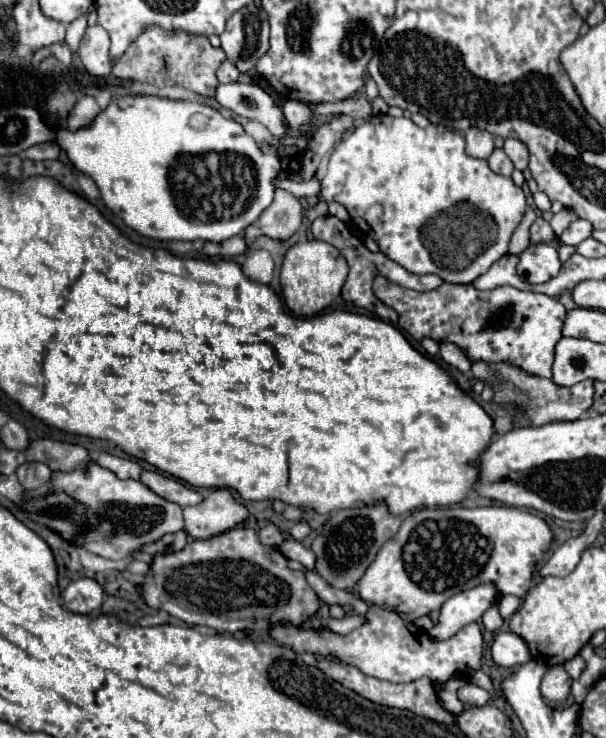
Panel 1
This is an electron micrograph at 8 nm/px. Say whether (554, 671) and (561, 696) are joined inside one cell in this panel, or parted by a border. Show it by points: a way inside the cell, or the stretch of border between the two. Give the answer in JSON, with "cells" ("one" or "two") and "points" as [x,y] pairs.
{"cells":"one","points":[[550,684]]}

